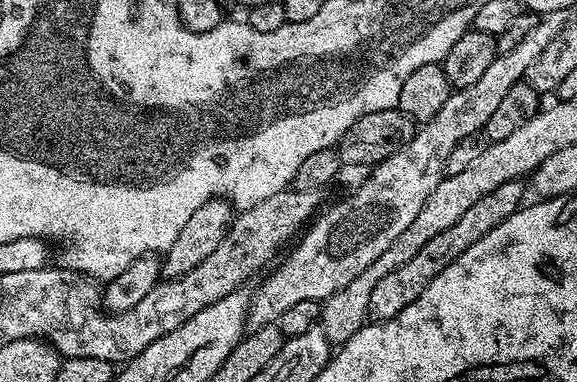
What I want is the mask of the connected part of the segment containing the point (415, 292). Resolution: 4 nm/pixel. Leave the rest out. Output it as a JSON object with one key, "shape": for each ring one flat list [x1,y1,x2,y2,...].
{"shape":[[517,179,502,183,502,187,494,187,490,195,482,195,482,199,478,199,478,203,470,207,470,211,465,211,462,219,454,223,454,227,446,227,446,231,434,235,430,243,425,243,418,250,418,255,410,258,410,263,402,263,402,267,385,275,370,295,369,318,372,321,389,321,394,319,394,315,398,315,398,311,406,311,406,307,410,307,410,303,414,303,414,299,418,299,418,295,422,295,422,291,426,291,426,287,430,287,430,283,434,283,434,279,438,279,438,275,442,275,442,271,446,271,446,267,450,267,450,263,454,263,454,259,462,255,462,251,474,247,474,243,482,239,482,235,490,235,490,231,494,231,498,223,510,219,510,215,520,210,526,201,523,184,525,185,523,180]]}

